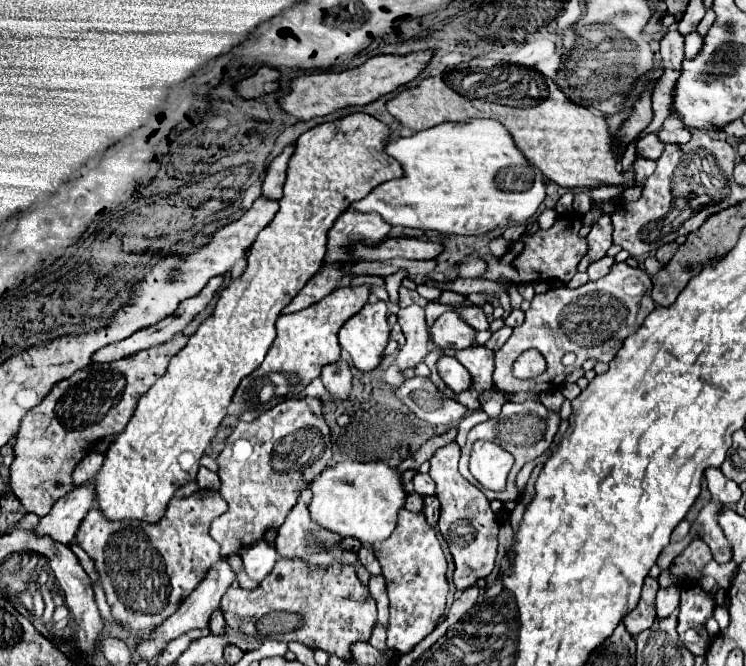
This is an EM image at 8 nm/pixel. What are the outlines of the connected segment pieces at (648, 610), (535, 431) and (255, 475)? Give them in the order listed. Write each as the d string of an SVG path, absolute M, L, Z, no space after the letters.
M647 577L637 607L623 619L625 627L629 629L631 635L639 635L641 631L645 631L645 629L649 629L653 625L653 621L655 621L655 593L657 593L657 589L659 589L659 583L655 579L651 579L651 577Z
M525 401L525 403L519 403L519 405L517 405L517 403L507 403L505 409L503 409L503 415L499 415L497 419L487 419L487 421L475 425L475 427L469 431L467 445L461 449L459 473L461 473L471 485L475 485L477 489L481 489L481 485L475 481L475 477L471 475L471 471L469 471L469 467L467 467L467 451L471 451L471 447L473 447L473 443L475 443L477 439L489 439L489 441L501 445L505 451L509 451L509 453L515 457L515 465L513 465L513 469L511 469L508 475L508 484L505 491L501 491L501 493L495 493L495 491L489 491L489 489L481 489L481 491L485 493L485 497L487 497L489 501L499 499L499 501L503 501L503 503L511 503L511 501L515 501L517 495L519 495L519 493L517 493L517 485L515 485L517 473L523 469L525 463L537 459L541 453L545 453L545 451L549 449L549 445L551 445L551 441L553 441L553 437L555 437L555 433L557 433L557 429L559 429L559 423L561 423L559 415L557 415L557 413L551 413L551 417L549 417L549 411L547 411L547 409L543 407L543 403L539 403L539 401Z
M319 397L285 399L251 423L241 421L217 455L221 495L229 505L211 525L211 537L221 545L221 555L239 553L243 547L259 541L267 529L277 529L299 493L329 467L329 461L331 429L325 423Z

